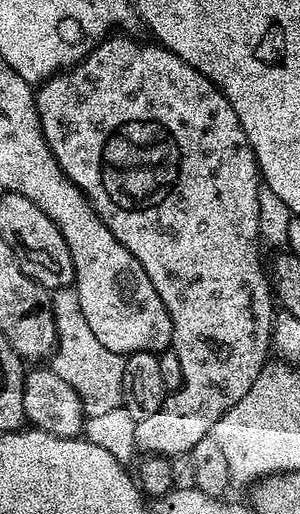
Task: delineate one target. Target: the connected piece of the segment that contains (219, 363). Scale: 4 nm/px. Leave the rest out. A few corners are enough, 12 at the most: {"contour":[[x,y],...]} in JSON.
{"contour":[[155,42],[39,84],[44,145],[146,269],[192,453],[258,381],[256,154]]}

